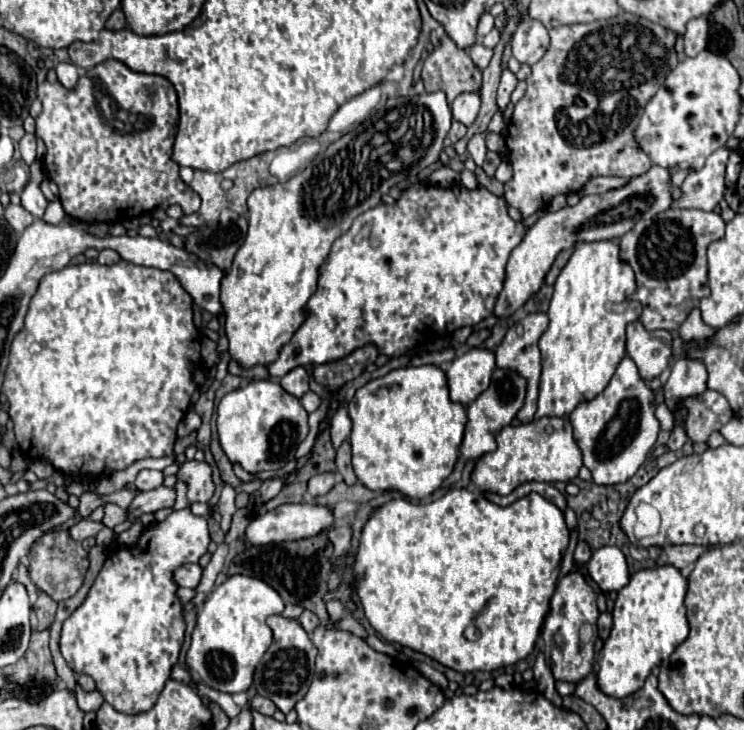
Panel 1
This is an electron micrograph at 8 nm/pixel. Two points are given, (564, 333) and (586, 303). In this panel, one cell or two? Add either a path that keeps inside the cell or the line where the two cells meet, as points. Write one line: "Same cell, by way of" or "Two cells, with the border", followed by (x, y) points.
Same cell, by way of (570, 332), (585, 318)

